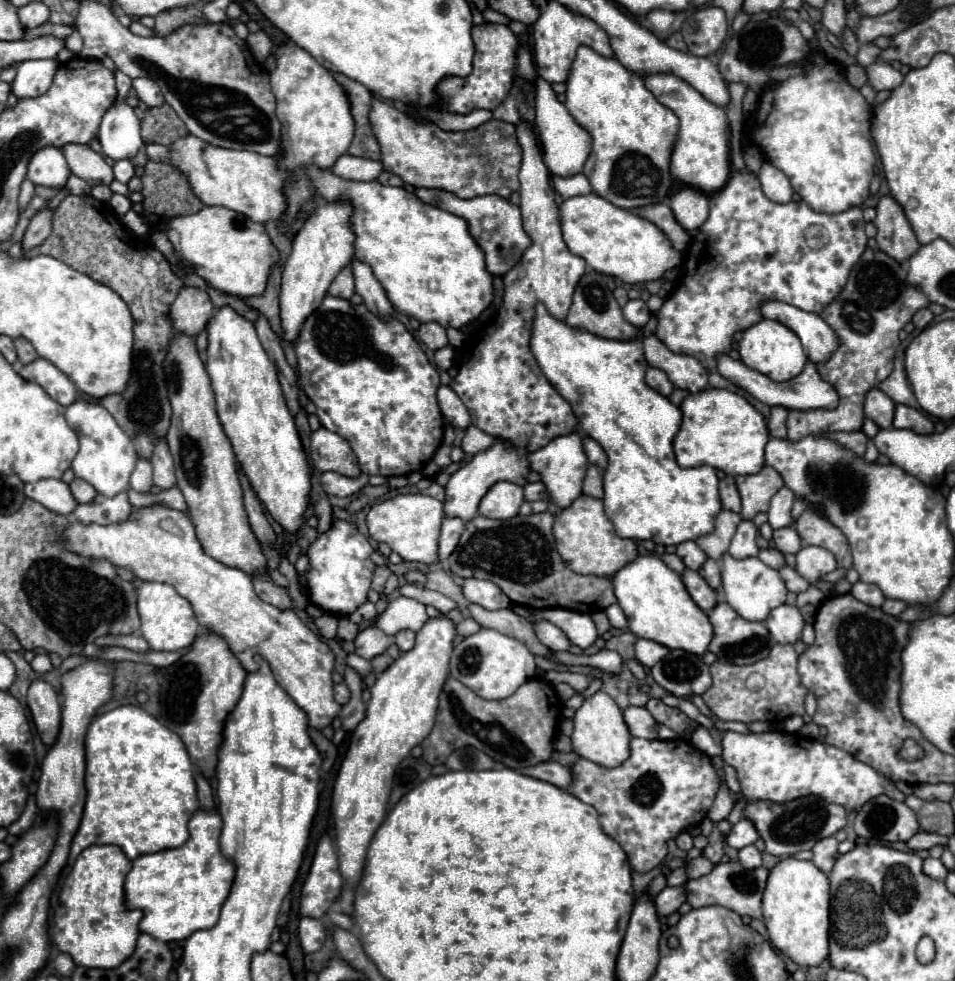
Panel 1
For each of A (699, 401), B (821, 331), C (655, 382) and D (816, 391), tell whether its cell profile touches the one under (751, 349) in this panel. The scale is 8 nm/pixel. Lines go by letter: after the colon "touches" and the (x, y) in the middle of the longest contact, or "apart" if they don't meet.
A: apart
B: touches (792, 330)
C: apart
D: touches (770, 377)

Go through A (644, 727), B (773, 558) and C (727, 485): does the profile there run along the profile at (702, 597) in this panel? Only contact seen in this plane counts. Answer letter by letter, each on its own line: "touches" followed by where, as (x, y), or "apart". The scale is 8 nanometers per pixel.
A: apart
B: apart
C: apart

